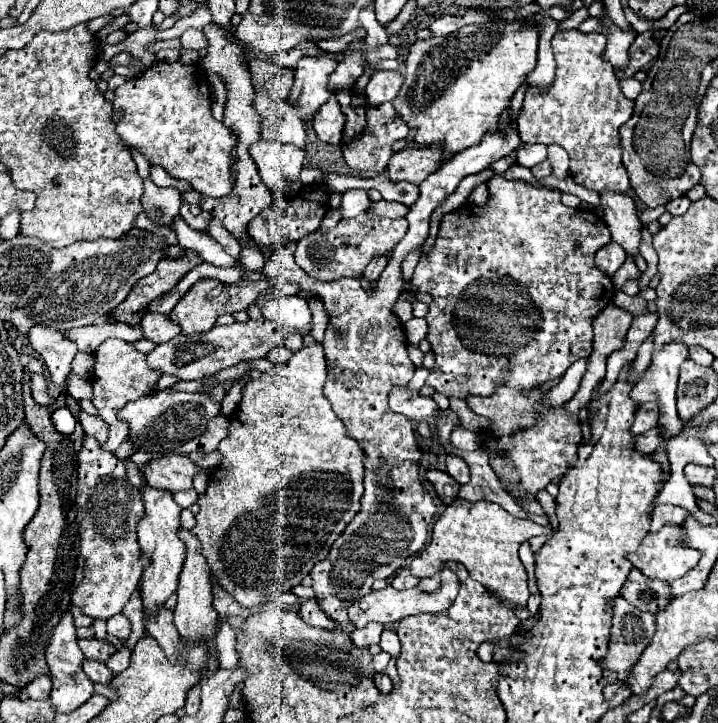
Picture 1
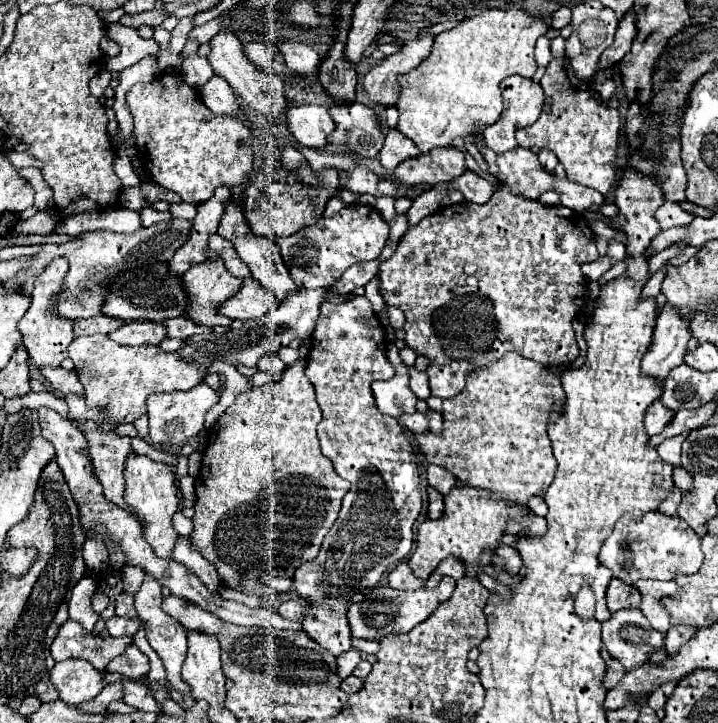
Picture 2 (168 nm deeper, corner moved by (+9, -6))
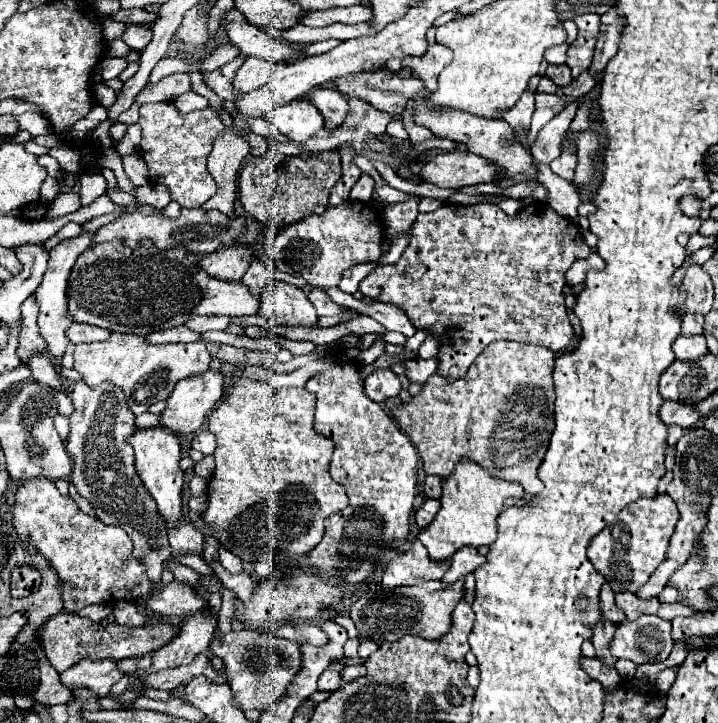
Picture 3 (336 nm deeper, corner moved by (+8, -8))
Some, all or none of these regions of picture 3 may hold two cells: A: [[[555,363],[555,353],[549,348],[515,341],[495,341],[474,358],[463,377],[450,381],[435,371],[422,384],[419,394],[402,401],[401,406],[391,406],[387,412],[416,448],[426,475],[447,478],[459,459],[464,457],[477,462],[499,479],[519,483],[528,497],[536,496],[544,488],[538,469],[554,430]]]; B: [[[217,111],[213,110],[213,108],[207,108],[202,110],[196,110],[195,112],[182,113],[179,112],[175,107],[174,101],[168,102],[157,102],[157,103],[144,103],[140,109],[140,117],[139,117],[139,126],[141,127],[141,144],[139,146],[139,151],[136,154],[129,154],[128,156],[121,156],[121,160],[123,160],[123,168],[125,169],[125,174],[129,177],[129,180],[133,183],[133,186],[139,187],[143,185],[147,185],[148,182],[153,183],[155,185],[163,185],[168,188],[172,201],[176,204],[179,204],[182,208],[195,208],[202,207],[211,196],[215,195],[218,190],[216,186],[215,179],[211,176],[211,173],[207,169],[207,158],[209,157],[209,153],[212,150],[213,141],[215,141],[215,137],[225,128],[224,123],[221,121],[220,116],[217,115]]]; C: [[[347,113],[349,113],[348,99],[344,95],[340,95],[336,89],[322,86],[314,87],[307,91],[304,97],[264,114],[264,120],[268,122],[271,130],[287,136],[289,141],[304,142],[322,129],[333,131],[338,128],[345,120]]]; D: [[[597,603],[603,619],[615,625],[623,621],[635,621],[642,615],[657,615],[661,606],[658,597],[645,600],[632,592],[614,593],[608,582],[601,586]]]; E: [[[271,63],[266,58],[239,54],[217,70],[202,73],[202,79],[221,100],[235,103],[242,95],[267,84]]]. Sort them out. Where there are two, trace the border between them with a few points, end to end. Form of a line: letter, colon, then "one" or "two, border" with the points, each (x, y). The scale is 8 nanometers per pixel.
A: one
B: two, border (138, 152), (146, 164), (147, 179), (149, 181)
C: two, border (303, 97), (322, 116), (324, 128)
D: two, border (615, 593), (614, 602), (624, 614), (626, 620)
E: two, border (248, 56), (234, 72), (231, 81), (232, 87), (241, 95)

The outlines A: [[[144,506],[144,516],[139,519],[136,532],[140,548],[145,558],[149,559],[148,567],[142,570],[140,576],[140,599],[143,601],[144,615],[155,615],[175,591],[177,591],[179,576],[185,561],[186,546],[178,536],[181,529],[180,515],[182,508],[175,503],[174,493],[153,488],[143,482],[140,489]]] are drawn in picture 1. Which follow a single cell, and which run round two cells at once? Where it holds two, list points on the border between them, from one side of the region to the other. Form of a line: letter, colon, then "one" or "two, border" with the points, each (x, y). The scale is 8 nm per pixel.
A: one

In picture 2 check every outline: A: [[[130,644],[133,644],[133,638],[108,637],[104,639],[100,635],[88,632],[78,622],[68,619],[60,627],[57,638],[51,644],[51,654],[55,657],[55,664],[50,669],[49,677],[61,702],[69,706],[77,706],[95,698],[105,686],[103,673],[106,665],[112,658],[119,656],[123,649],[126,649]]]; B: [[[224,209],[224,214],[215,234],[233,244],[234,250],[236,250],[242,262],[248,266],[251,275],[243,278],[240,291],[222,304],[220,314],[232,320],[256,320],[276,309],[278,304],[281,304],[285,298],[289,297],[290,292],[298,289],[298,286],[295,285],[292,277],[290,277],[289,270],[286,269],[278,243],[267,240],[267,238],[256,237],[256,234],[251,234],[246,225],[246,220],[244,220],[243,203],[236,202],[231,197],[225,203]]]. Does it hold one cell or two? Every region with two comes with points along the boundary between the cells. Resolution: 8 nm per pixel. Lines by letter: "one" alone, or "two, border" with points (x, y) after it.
A: two, border (55, 661), (70, 657), (80, 658), (103, 672)
B: two, border (251, 276), (268, 290), (277, 304)

